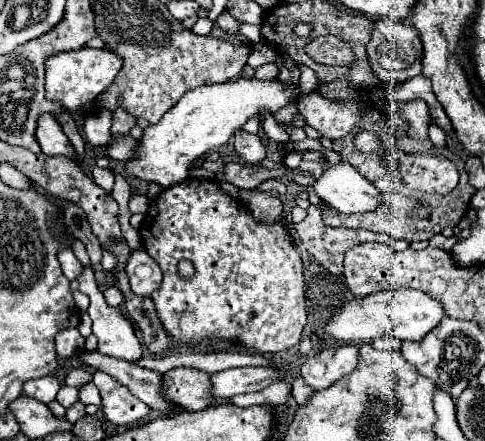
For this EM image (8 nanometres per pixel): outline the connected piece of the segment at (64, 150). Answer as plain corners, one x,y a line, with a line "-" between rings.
46,113
46,115
42,115
42,117
38,119
38,129
36,129
36,133
38,133
38,143
40,143
44,155
48,155
48,157
58,157
58,155
62,155
62,157
66,157
66,159
78,163
78,155
76,155
72,143
70,143
68,137
62,133
62,129
60,129
60,125
58,125
58,121
54,119
52,113

